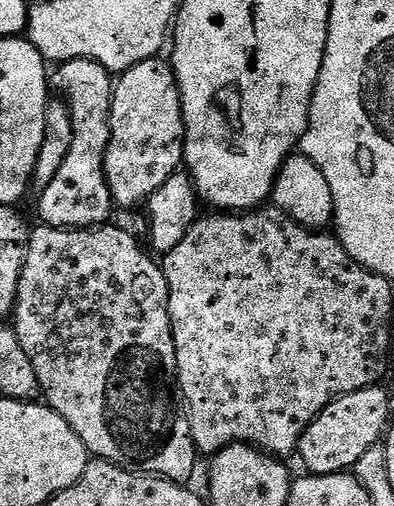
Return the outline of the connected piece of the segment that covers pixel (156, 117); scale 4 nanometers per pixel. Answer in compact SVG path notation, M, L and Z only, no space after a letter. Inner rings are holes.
M161 56L144 59L113 82L110 95L110 142L104 159L106 182L110 188L110 200L115 206L130 209L133 205L149 202L152 194L164 187L172 174L183 168L186 155L186 124L182 114L180 87L173 64L162 61Z

